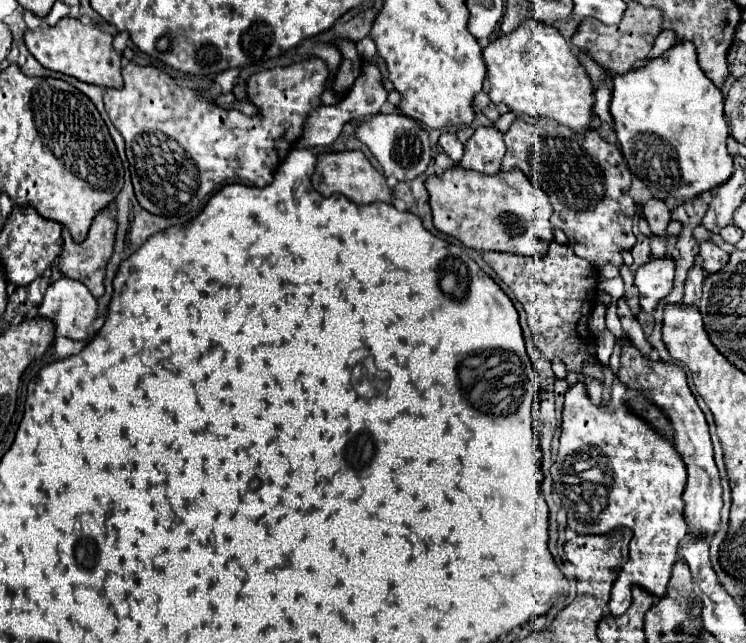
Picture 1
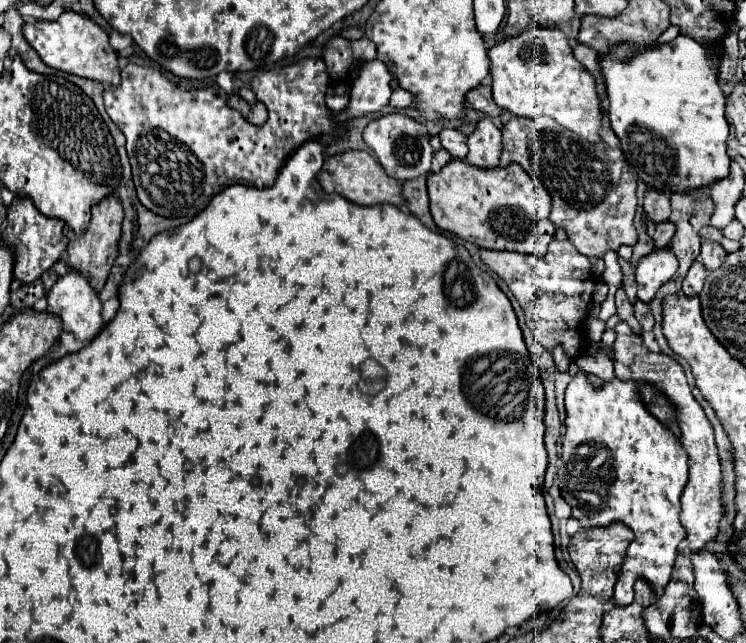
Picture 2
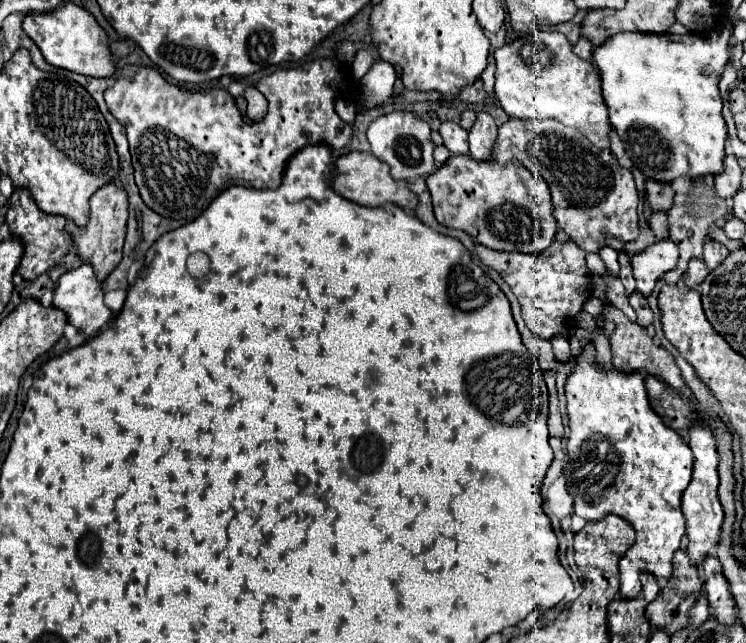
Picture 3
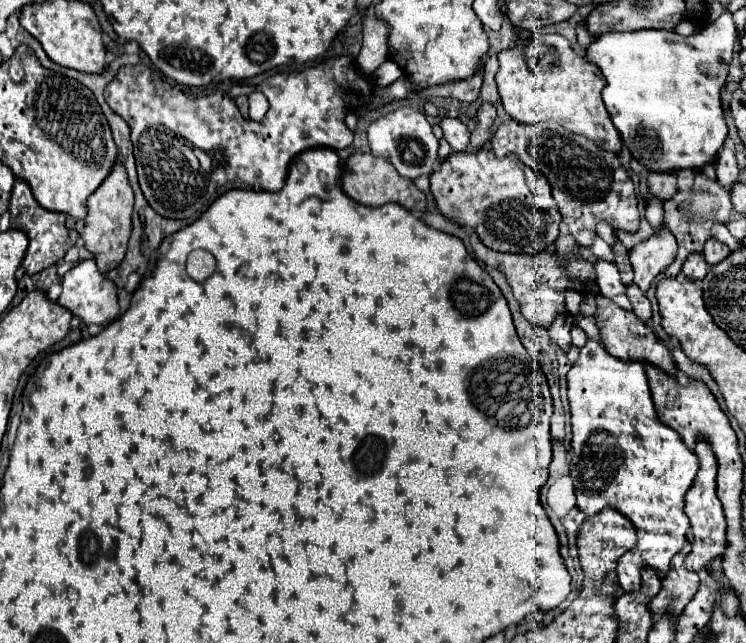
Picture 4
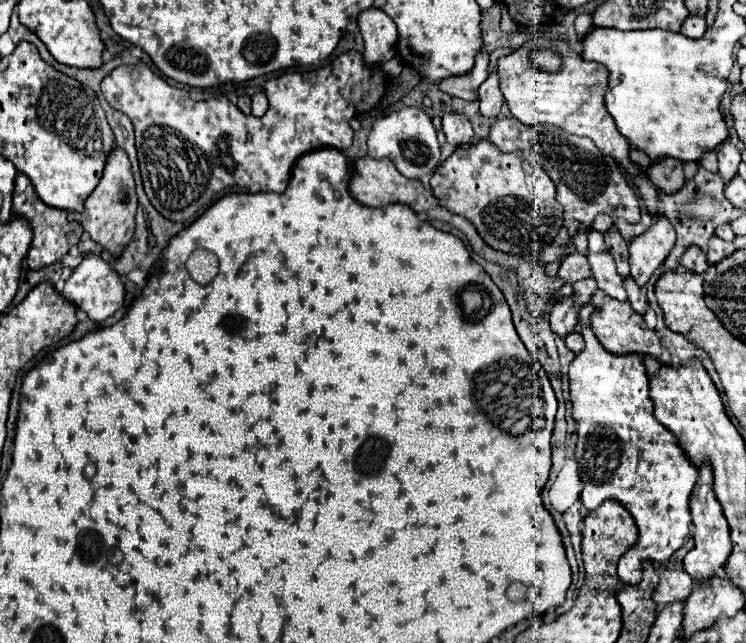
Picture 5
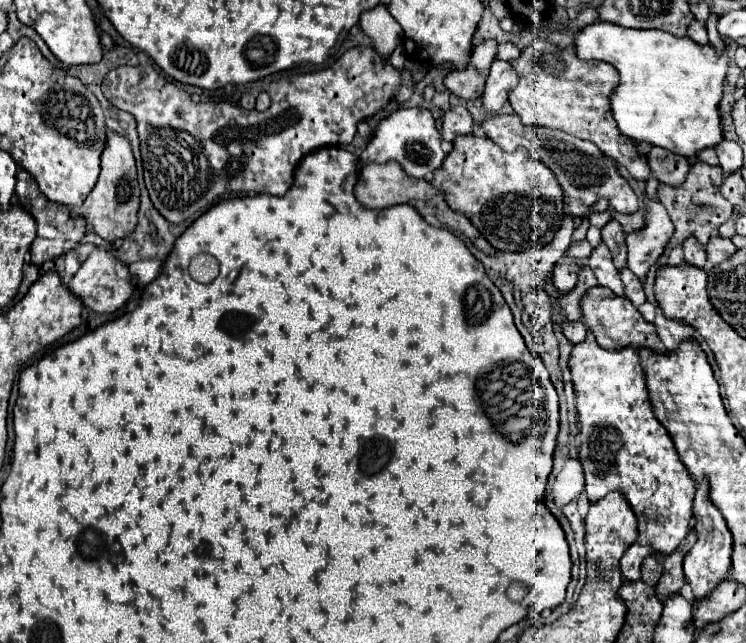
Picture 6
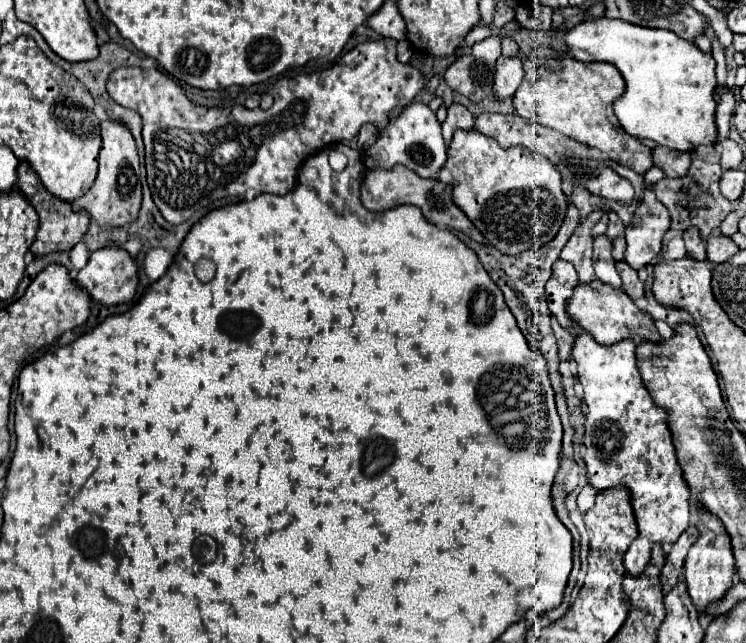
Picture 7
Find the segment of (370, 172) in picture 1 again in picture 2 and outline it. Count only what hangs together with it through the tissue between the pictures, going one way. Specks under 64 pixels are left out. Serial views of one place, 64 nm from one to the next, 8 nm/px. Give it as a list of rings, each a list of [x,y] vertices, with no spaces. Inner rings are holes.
[[[348,150],[348,152],[326,158],[326,164],[324,164],[318,180],[326,188],[328,194],[336,192],[360,206],[376,206],[382,202],[388,202],[394,206],[406,204],[406,198],[402,196],[402,184],[398,180],[390,178],[386,174],[386,170],[382,168],[382,164],[378,160],[374,160],[368,152],[362,152],[362,150]]]

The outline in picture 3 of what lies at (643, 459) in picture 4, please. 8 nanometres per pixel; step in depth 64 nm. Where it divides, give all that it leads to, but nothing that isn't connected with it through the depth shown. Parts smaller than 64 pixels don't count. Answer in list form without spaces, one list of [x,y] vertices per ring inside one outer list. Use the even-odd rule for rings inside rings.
[[[588,344],[576,356],[576,370],[566,380],[566,400],[570,418],[568,436],[568,462],[564,468],[568,490],[574,498],[574,512],[586,520],[600,520],[606,514],[616,514],[630,522],[636,530],[632,548],[620,560],[620,596],[638,596],[640,572],[670,578],[672,556],[680,548],[686,534],[686,520],[682,514],[682,494],[692,480],[694,456],[690,446],[668,428],[650,408],[644,376],[640,372],[620,372],[616,368],[604,370],[596,362],[596,348]]]

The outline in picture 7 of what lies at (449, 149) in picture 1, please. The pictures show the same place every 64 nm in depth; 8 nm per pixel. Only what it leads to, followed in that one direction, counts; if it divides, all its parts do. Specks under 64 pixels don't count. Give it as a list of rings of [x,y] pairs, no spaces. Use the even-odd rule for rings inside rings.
[[[452,104],[448,108],[446,120],[442,122],[442,134],[444,134],[446,144],[452,140],[452,134],[454,134],[456,128],[472,130],[472,124],[474,124],[472,120],[474,120],[474,116],[472,116],[472,112],[464,104]]]

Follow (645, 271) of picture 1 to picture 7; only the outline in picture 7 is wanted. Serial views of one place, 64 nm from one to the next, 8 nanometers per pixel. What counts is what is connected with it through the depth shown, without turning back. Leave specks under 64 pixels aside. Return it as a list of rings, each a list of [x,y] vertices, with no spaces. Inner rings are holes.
[[[652,166],[645,173],[646,190],[644,198],[640,200],[634,216],[632,216],[632,224],[626,226],[626,262],[634,268],[640,270],[646,264],[650,264],[656,254],[660,252],[662,246],[662,236],[666,234],[666,230],[670,228],[670,216],[668,210],[664,208],[664,204],[660,204],[660,200],[656,200],[656,196],[652,196],[650,186],[664,177],[663,171],[657,166]]]

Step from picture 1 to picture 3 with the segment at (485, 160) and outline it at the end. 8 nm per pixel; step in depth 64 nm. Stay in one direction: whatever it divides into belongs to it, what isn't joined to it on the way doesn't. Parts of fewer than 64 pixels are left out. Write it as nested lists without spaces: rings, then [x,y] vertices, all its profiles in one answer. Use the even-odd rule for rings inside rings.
[[[478,112],[476,124],[468,132],[468,142],[470,142],[470,156],[476,160],[486,160],[492,156],[492,146],[496,142],[498,128],[494,124],[492,114],[488,112]]]

